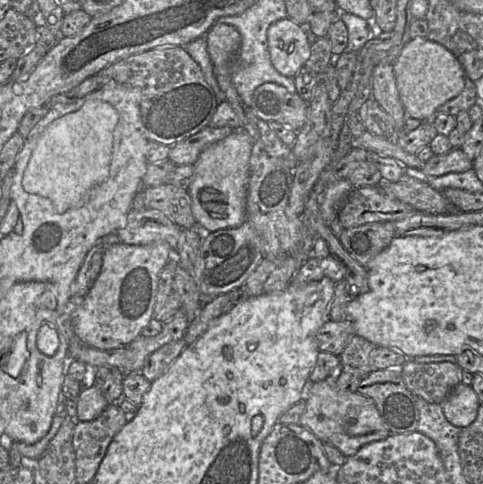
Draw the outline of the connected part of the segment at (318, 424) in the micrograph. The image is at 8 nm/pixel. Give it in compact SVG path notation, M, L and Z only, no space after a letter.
M333 379L308 385L305 392L305 411L299 424L309 429L323 443L330 443L338 448L346 458L354 455L362 446L383 440L391 434L371 398L357 391L339 390Z

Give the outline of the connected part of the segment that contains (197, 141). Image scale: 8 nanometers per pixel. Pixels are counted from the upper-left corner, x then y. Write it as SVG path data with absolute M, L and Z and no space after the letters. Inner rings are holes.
M207 126L170 147L168 159L175 165L194 165L200 153L210 144L229 136L235 129L229 126Z

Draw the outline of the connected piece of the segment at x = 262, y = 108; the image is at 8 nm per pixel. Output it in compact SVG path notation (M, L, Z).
M266 82L255 89L251 108L266 122L276 121L299 131L306 122L308 102L277 83Z

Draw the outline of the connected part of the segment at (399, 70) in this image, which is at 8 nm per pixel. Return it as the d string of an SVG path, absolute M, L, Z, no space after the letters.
M428 38L411 39L395 60L393 71L406 118L421 121L431 120L440 106L463 91L466 83L465 71L453 53Z

